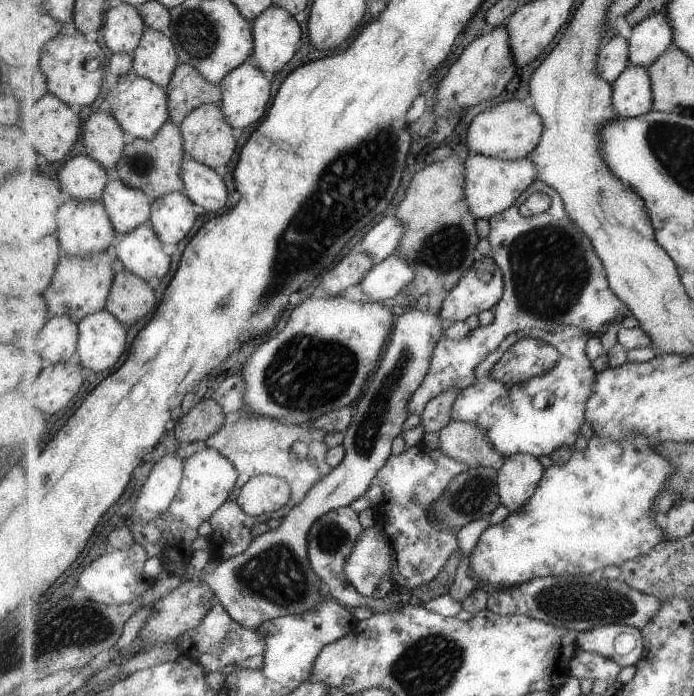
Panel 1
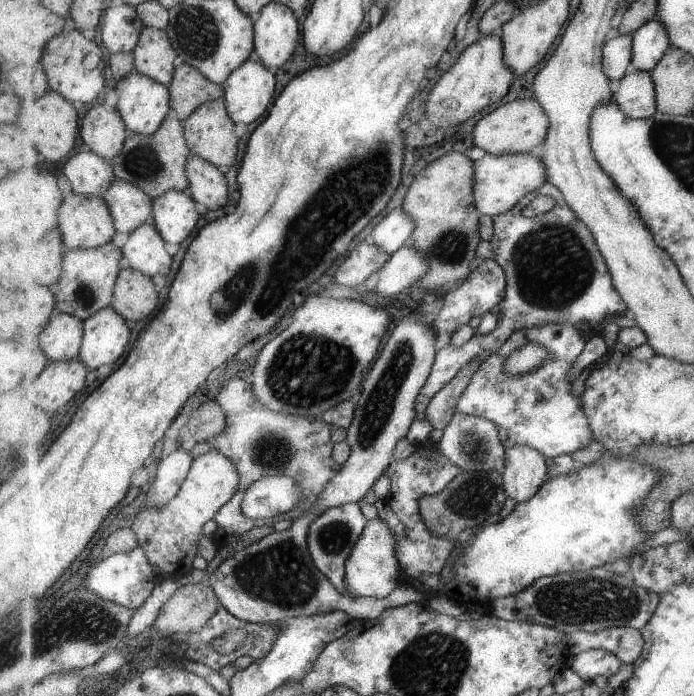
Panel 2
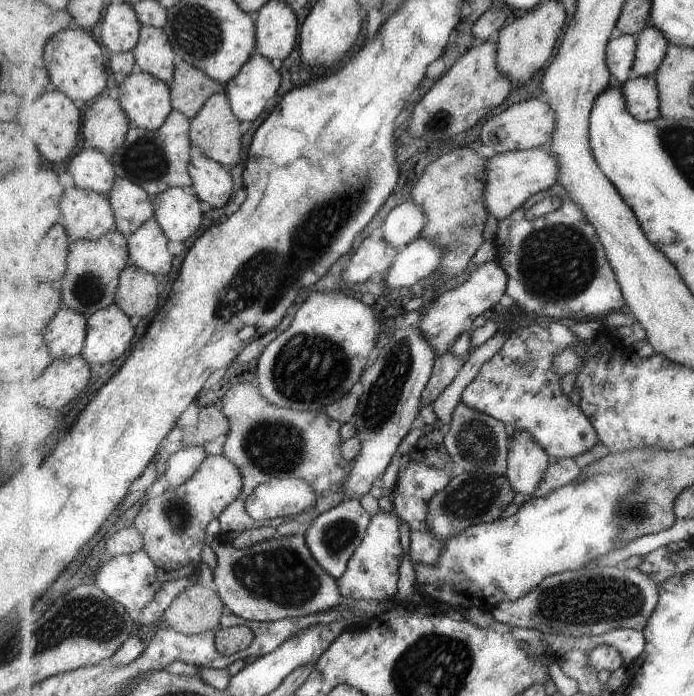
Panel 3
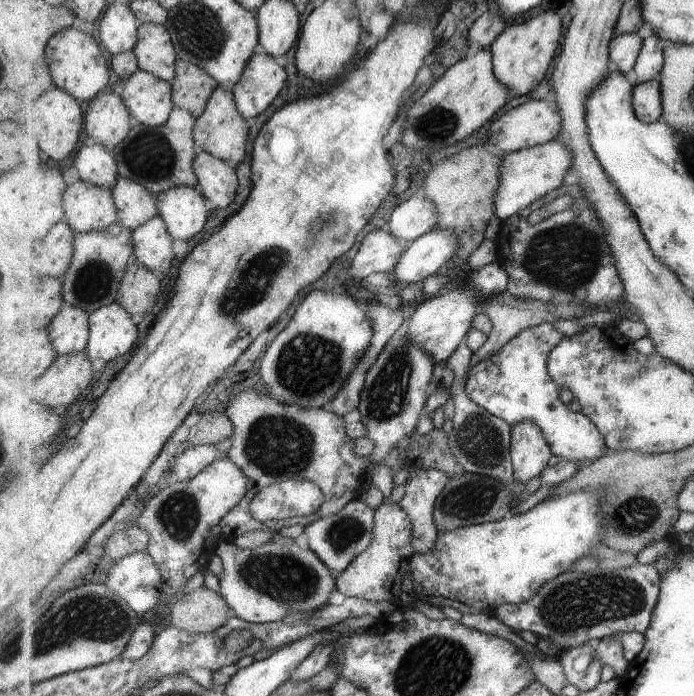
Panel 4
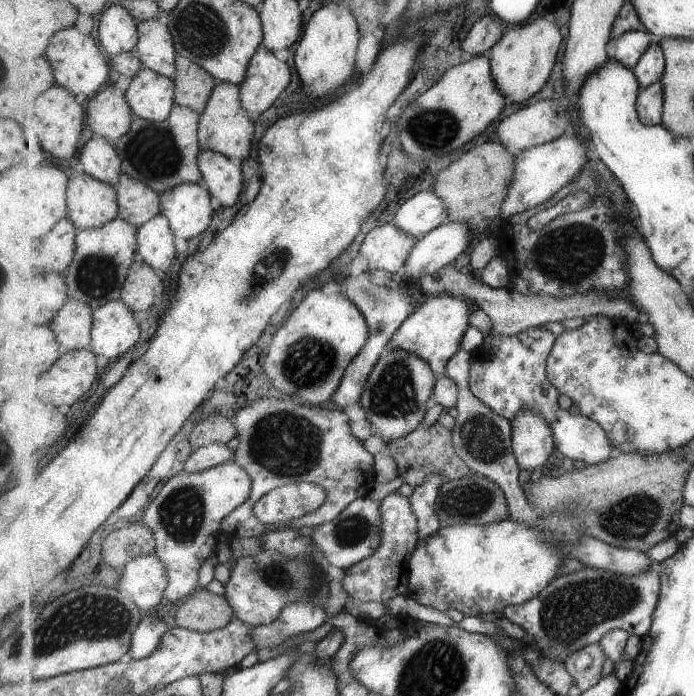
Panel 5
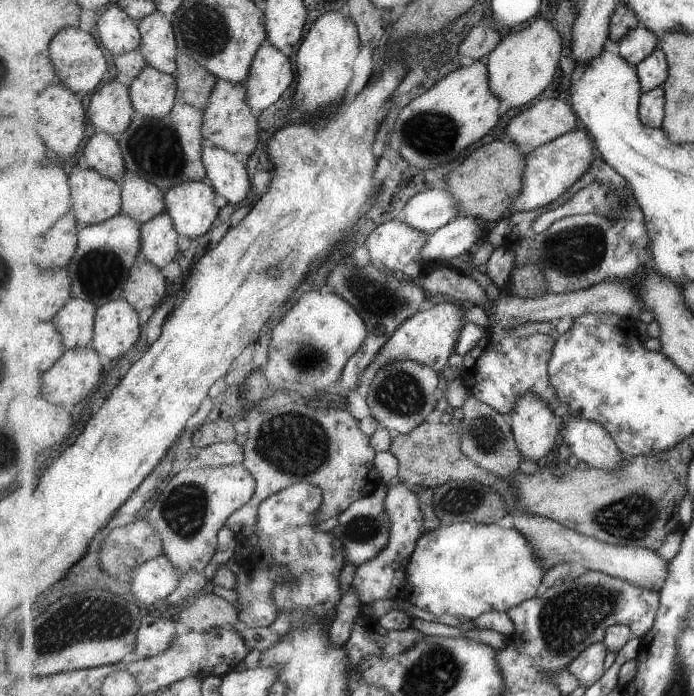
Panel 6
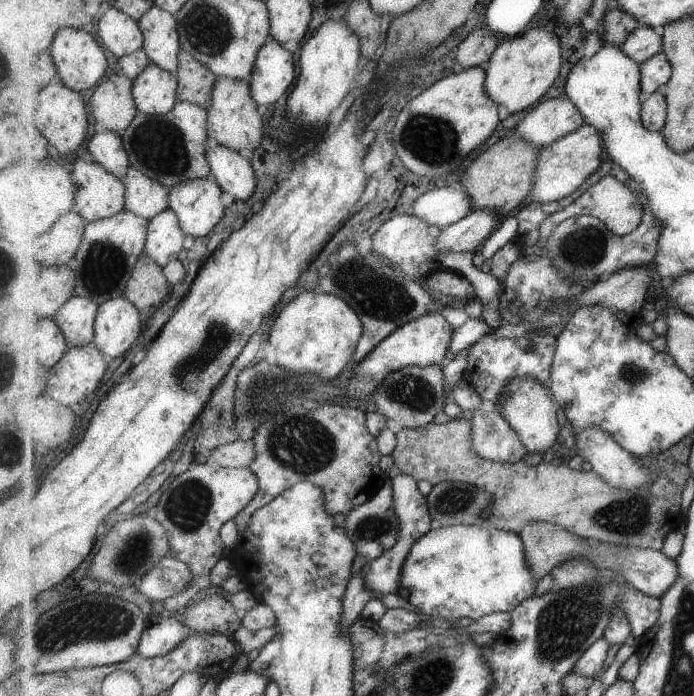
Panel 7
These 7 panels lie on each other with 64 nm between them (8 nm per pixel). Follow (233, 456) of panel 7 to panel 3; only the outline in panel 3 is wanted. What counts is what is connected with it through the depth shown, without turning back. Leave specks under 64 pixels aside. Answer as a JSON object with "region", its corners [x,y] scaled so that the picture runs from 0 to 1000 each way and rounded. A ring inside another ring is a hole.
{"region":[[[272,641],[269,645],[255,648],[241,664],[241,675],[235,685],[242,694],[244,703],[255,703],[271,690],[275,690],[287,671],[295,661],[301,658],[301,652],[295,651],[293,641]]]}

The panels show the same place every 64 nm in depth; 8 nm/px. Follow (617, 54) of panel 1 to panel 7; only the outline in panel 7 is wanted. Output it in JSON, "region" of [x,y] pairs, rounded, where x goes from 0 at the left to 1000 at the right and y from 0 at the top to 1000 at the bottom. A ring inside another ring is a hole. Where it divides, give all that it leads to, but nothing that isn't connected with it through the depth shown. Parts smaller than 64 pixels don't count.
{"region":[[[924,36],[909,47],[903,60],[893,68],[895,72],[903,75],[906,83],[927,92],[931,86],[955,73],[957,57],[950,42]]]}

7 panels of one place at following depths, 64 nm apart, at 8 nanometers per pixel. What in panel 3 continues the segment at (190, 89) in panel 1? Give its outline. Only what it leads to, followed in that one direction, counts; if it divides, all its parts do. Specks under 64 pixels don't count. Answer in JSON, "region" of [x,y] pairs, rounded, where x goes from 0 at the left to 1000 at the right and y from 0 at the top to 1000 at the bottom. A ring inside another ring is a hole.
{"region":[[[261,88],[254,93],[252,115],[245,121],[249,152],[272,170],[281,170],[307,136],[323,132],[323,125],[290,98]]]}

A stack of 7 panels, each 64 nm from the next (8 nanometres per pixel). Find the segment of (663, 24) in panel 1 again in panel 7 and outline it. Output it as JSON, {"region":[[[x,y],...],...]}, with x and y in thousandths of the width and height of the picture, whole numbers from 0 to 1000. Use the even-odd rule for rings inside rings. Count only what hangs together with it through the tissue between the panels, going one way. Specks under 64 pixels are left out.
{"region":[[[958,73],[950,75],[947,80],[931,86],[922,95],[925,132],[931,139],[955,129],[964,115],[968,114],[970,98]]]}

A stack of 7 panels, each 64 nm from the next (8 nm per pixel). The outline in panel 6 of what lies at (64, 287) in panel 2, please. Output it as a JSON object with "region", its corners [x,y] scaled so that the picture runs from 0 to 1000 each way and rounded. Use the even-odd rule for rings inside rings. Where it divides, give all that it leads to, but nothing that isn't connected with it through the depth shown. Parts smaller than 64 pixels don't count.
{"region":[[[176,305],[151,319],[117,326],[110,366],[97,385],[99,394],[104,397],[108,427],[128,431],[128,434],[134,434],[140,441],[177,428],[180,409],[184,407],[186,398],[189,397],[192,381],[203,366],[203,342],[206,342],[203,328],[206,328],[206,320]]]}

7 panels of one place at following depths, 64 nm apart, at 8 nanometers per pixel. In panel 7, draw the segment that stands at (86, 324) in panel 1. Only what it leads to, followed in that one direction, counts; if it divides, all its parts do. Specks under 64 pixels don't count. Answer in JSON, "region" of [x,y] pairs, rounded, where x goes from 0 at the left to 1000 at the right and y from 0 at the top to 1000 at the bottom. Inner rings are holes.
{"region":[[[180,425],[157,431],[141,443],[135,494],[166,520],[177,514],[203,480],[203,457],[195,437]]]}

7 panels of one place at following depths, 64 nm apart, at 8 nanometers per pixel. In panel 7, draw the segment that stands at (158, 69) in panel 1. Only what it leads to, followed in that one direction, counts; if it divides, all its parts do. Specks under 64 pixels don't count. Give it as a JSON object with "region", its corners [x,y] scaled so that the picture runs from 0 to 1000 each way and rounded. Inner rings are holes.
{"region":[[[222,7],[200,29],[207,46],[207,72],[220,93],[254,105],[259,92],[261,55],[255,26],[246,17]]]}

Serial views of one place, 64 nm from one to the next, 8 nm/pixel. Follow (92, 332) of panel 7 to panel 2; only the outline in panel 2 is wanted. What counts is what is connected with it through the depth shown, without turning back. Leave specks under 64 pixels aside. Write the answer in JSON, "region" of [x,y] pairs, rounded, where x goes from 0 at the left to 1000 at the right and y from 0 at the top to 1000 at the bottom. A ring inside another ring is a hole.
{"region":[[[79,447],[68,471],[53,483],[71,519],[115,517],[122,477],[120,460],[105,451]]]}

